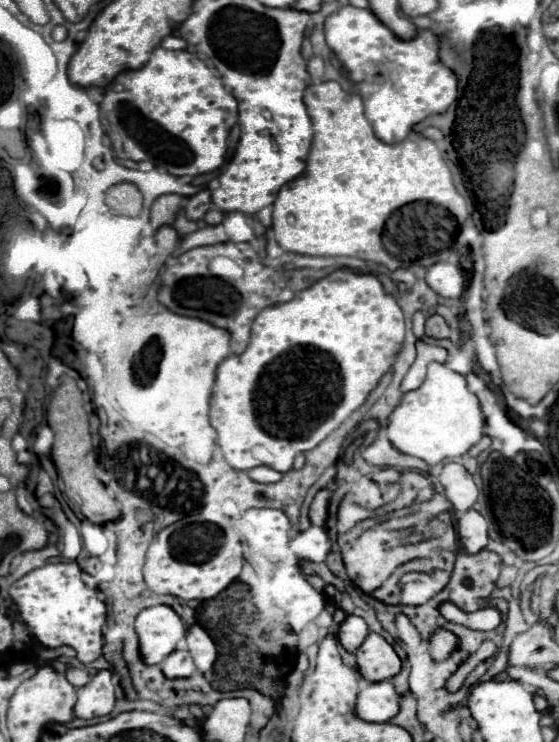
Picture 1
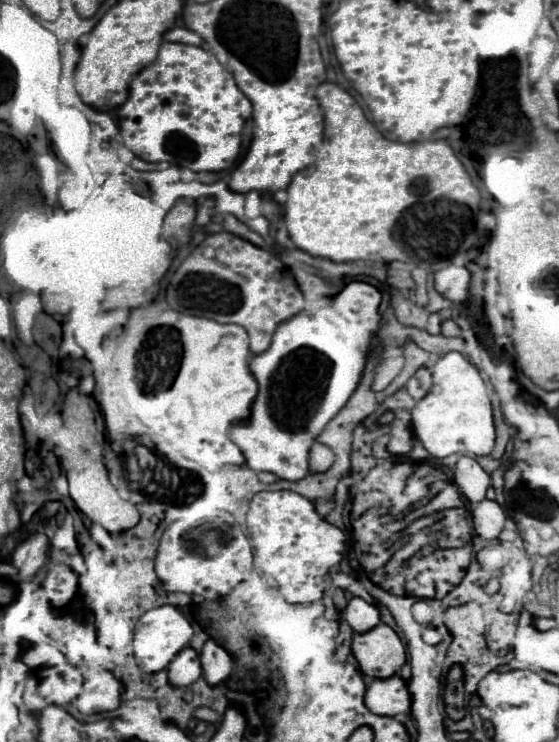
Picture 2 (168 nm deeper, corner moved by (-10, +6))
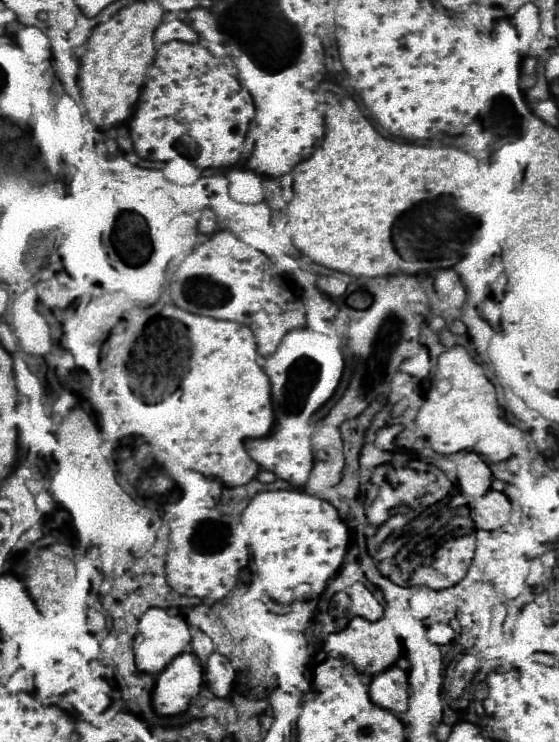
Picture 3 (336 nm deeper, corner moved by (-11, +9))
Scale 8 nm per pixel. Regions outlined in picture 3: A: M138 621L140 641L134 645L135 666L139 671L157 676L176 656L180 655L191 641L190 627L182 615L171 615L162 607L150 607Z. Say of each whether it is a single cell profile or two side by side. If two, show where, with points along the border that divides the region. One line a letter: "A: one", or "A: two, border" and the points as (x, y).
A: one

